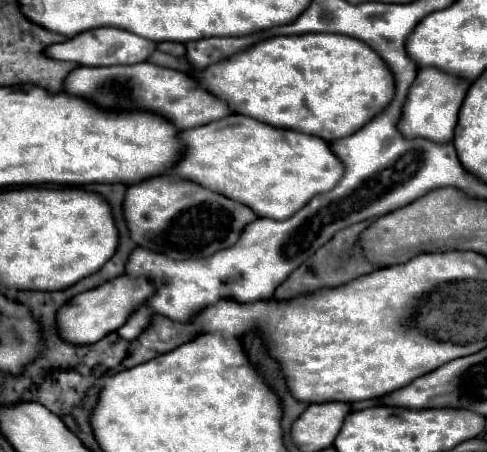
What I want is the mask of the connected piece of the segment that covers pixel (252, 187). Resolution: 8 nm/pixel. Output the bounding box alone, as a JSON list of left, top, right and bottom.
[169,114,345,220]

